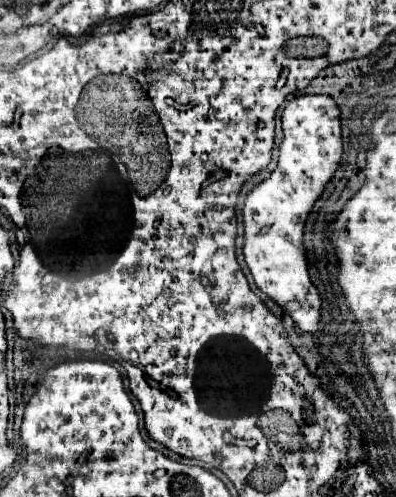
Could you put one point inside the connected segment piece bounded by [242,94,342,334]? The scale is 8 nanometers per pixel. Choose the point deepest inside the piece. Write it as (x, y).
(274, 213)

